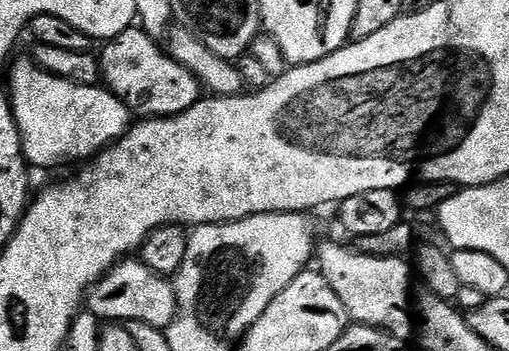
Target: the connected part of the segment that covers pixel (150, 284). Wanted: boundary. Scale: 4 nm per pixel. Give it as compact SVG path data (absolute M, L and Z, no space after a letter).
M129 256L111 267L89 289L87 310L100 320L116 320L121 324L146 322L165 330L177 318L177 291L166 275L156 274L151 268L147 268L145 262Z

